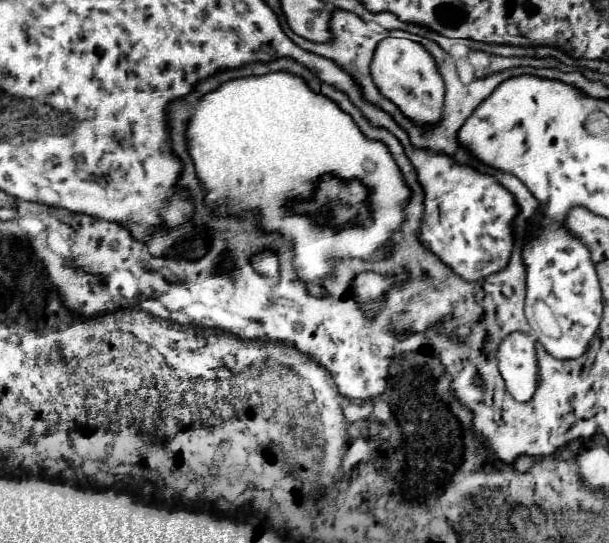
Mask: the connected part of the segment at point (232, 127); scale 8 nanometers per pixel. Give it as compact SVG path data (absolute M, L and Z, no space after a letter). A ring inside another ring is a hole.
M268 73L262 77L232 79L216 91L204 95L190 117L186 131L190 139L190 155L196 165L198 179L208 189L206 201L216 209L218 215L238 215L244 211L258 209L262 227L266 231L282 233L294 245L294 269L298 277L308 285L312 295L324 295L320 281L330 273L332 265L344 257L368 259L378 247L386 245L392 231L396 231L404 219L402 207L410 197L410 189L404 185L402 173L394 163L384 143L366 139L350 115L324 95L312 93L302 79L290 73ZM324 175L332 175L340 181L360 181L368 189L366 203L370 205L372 225L360 227L356 223L344 225L320 225L308 213L294 211L288 203L312 201L318 189L318 181Z

